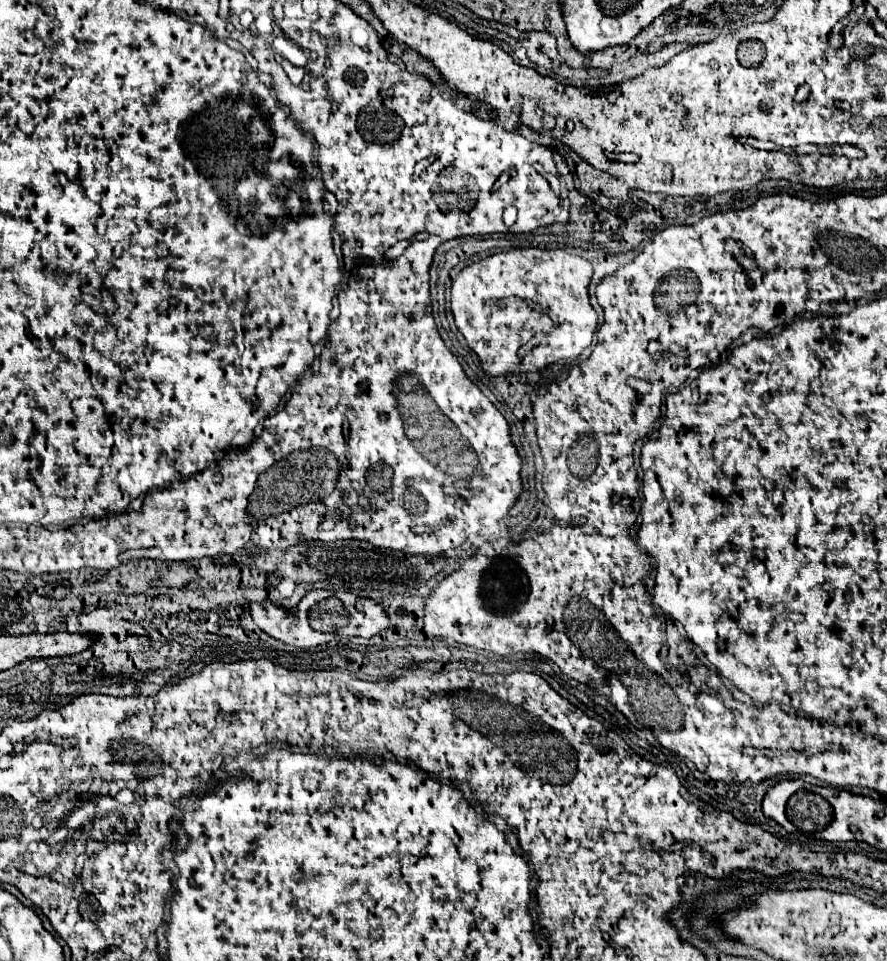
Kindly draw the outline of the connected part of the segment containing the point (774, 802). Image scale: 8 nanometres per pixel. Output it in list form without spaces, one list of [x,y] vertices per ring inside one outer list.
[[[783,779],[775,787],[771,787],[767,791],[767,795],[763,797],[763,813],[767,817],[775,819],[779,825],[783,825],[791,833],[798,829],[787,819],[785,805],[787,805],[787,799],[799,789],[805,789],[805,781],[801,781],[801,779]]]

